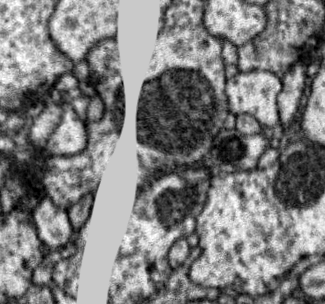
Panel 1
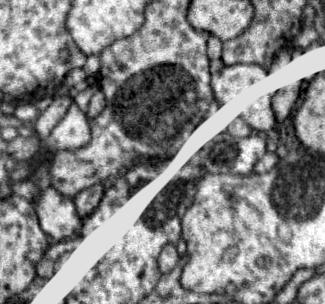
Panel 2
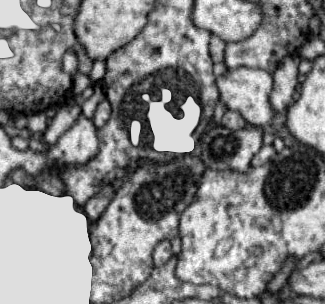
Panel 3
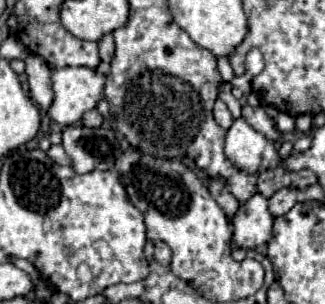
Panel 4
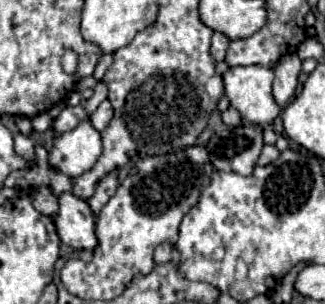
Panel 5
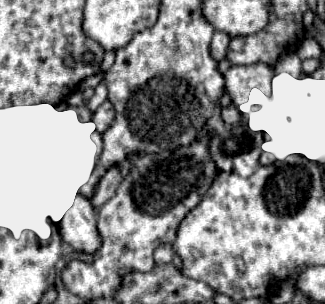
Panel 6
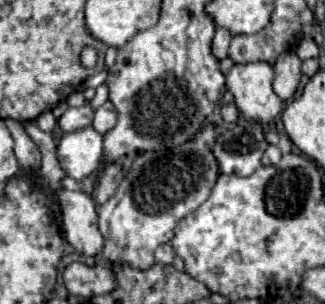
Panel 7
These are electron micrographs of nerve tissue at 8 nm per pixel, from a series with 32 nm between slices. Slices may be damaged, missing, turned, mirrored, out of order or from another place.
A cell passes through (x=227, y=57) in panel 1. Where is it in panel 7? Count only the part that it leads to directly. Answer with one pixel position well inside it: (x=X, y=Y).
(x=221, y=43)

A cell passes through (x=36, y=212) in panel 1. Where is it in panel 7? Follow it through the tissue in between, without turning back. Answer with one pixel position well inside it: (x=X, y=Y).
(x=79, y=215)

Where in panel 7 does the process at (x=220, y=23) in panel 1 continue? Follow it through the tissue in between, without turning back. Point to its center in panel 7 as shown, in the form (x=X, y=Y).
(x=234, y=9)

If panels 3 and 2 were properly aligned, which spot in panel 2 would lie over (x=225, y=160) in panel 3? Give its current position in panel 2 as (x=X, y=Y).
(x=228, y=164)

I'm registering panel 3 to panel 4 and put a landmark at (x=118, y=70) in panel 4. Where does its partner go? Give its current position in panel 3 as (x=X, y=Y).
(x=206, y=70)

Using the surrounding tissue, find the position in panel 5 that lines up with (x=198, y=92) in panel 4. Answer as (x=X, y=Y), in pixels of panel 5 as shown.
(x=126, y=92)

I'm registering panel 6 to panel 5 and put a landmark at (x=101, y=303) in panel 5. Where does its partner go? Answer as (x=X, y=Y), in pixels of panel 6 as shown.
(x=101, y=303)

